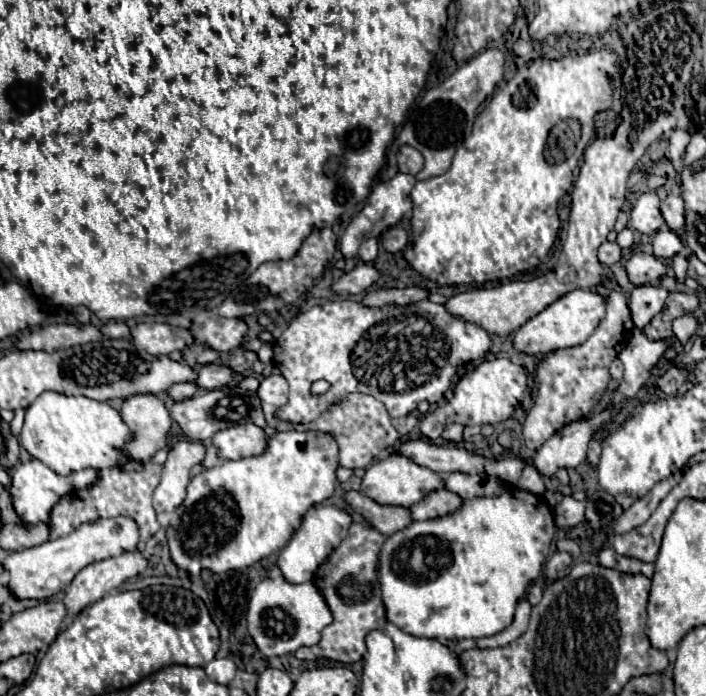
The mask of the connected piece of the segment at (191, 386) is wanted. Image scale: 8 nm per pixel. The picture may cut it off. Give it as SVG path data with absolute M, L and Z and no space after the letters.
M189 381L189 383L177 383L177 385L173 385L167 393L169 393L175 401L181 401L181 399L189 399L189 397L193 397L197 391L199 391L197 383Z

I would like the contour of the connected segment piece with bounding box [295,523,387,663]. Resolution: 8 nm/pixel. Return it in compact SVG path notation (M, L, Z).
M353 523L349 535L343 543L319 565L313 583L323 593L331 613L333 623L323 629L321 641L315 647L301 647L295 657L302 661L313 661L319 657L341 663L357 663L365 655L365 635L371 629L381 629L387 623L385 605L381 597L381 583L377 579L381 545L387 541L385 535L377 533L371 525Z

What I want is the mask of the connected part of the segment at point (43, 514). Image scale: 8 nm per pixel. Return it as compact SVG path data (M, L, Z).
M31 459L29 463L21 463L15 467L13 471L13 485L11 485L11 497L13 497L13 507L17 511L17 515L25 521L25 523L37 523L49 521L49 513L51 507L69 491L77 489L77 487L89 487L93 481L97 479L97 471L95 469L83 469L77 473L71 473L67 477L57 475L55 471L51 471L47 465L43 465L37 459Z

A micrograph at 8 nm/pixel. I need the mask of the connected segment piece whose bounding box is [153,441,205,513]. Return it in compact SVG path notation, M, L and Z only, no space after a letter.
M177 441L163 465L161 483L153 493L157 513L177 509L185 499L185 489L191 481L191 467L203 463L205 445L201 441Z

